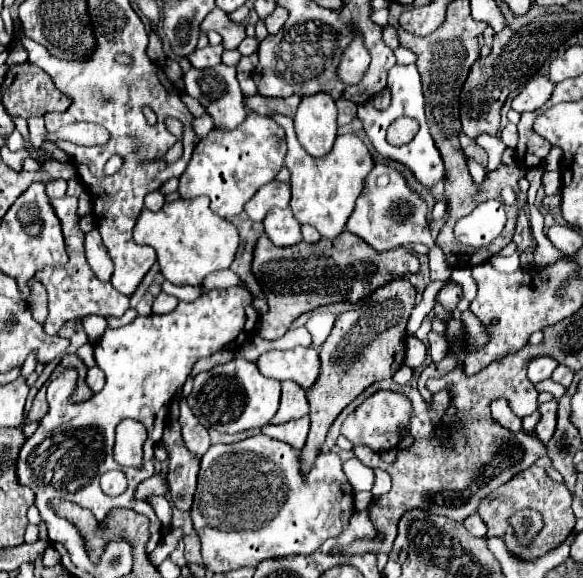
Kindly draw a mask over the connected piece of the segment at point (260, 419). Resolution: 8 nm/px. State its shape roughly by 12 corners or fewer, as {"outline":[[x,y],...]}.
{"outline":[[243,358],[195,376],[207,430],[269,424],[281,384]]}

